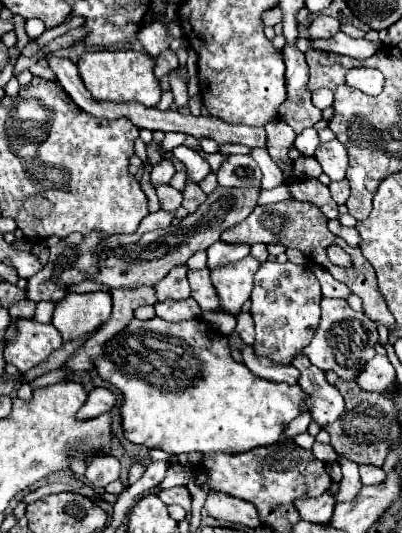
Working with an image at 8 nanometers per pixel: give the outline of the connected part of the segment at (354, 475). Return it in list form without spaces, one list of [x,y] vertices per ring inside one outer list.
[[[341,454],[337,458],[337,462],[339,462],[341,470],[343,470],[343,480],[341,480],[341,488],[337,492],[337,500],[345,502],[345,500],[355,498],[363,484],[359,482],[359,472],[357,472],[357,464],[355,462],[351,462],[349,458],[345,458]]]

